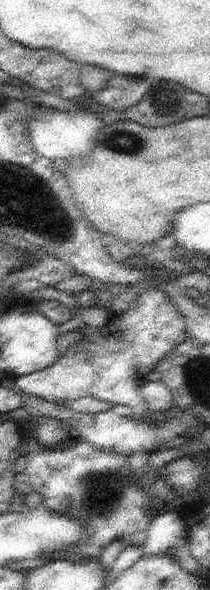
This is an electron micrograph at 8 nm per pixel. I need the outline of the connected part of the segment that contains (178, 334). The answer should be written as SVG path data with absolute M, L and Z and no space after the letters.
M145 290L138 297L134 297L137 305L125 312L112 314L111 318L101 328L93 329L85 326L83 337L75 342L63 356L53 362L49 368L16 379L16 389L27 395L42 397L45 401L61 404L70 399L78 400L82 397L93 397L105 400L114 405L128 406L133 409L135 416L140 409L147 405L142 396L143 386L148 382L147 375L154 370L173 348L189 337L188 329L179 308L169 300L163 290Z

